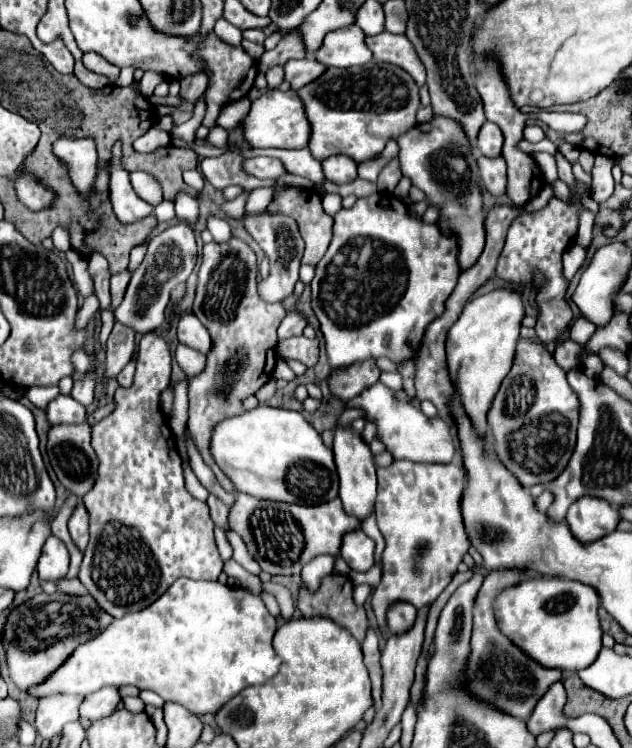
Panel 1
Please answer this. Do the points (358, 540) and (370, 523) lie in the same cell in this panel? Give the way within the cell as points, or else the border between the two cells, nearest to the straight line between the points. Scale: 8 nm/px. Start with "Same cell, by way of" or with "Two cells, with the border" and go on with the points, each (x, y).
Two cells, with the border (361, 528), (375, 541), (375, 564)

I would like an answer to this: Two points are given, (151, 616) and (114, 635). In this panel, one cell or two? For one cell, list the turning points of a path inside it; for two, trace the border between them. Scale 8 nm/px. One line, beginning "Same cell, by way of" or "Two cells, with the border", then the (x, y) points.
Same cell, by way of (134, 634)

